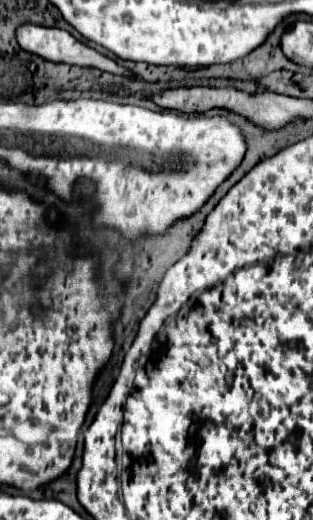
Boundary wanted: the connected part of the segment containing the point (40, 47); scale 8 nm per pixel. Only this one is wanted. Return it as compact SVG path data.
M24 23L16 29L16 41L18 45L28 51L28 53L34 53L42 59L48 59L48 61L58 61L58 63L70 63L70 65L78 65L78 67L96 67L100 71L108 71L108 73L114 73L114 75L128 75L132 77L132 73L128 73L124 67L120 67L118 63L114 63L112 59L108 59L106 55L94 51L92 47L76 41L68 31L64 29L56 29L56 27L42 27L42 25L32 25L32 23Z

